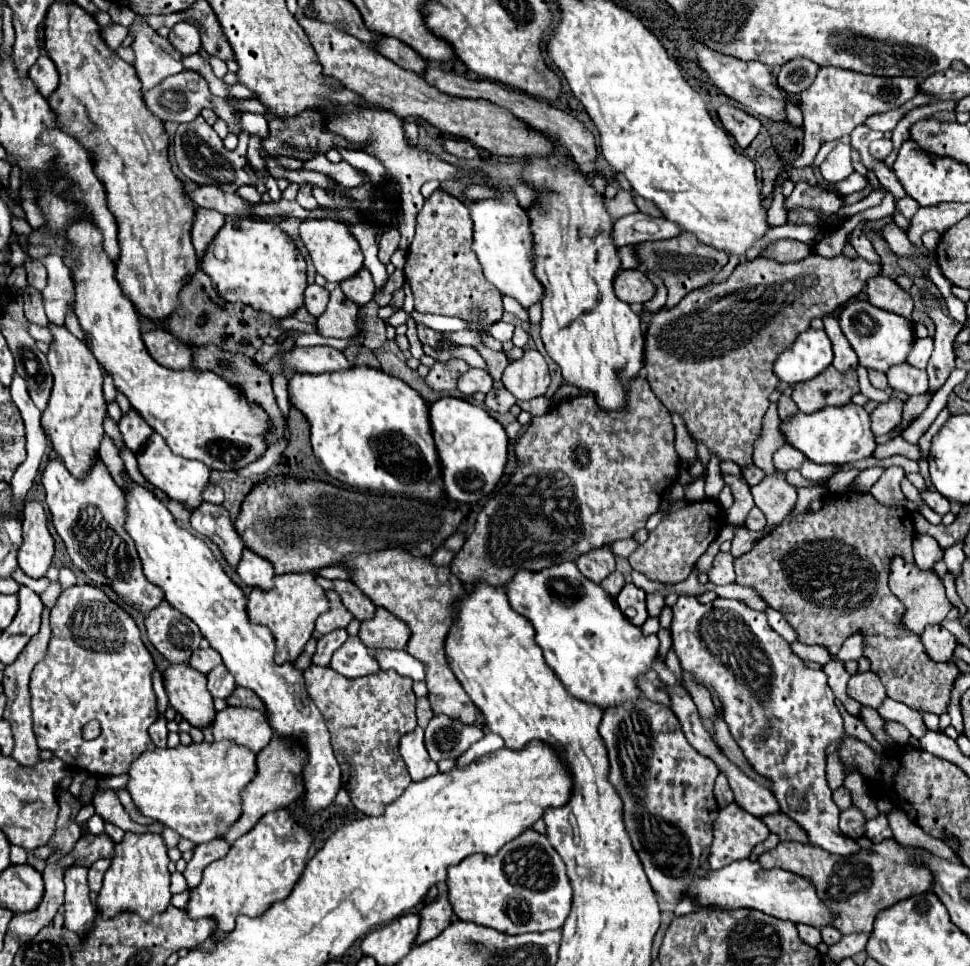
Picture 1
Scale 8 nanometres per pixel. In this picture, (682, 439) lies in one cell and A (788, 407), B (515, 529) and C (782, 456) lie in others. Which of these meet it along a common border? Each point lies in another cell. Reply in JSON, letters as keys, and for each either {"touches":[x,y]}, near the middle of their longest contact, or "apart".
{"A":"apart","B":{"touches":[674,437]},"C":"apart"}

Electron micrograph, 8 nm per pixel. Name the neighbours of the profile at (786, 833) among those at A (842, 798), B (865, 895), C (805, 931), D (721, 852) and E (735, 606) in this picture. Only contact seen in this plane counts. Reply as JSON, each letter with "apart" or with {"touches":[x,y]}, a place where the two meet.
{"A":"apart","B":{"touches":[795,842]},"C":"apart","D":{"touches":[765,825]},"E":{"touches":[796,823]}}

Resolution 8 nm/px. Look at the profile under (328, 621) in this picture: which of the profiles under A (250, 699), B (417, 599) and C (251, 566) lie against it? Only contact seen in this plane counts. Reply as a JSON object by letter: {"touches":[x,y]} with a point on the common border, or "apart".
{"A":"apart","B":"apart","C":"apart"}

